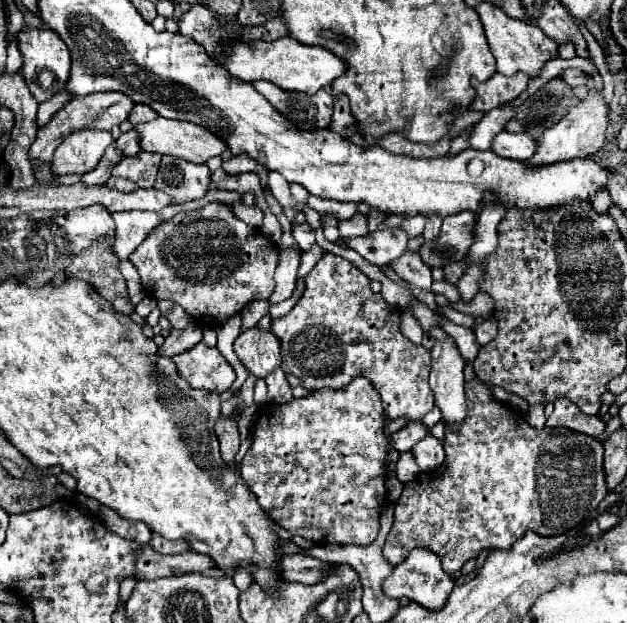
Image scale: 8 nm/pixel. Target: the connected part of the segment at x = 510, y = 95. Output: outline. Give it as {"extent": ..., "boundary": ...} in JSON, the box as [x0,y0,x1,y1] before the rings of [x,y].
{"extent":[470,72,528,112],"boundary":[[[496,72],[486,82],[478,82],[476,78],[472,78],[472,88],[476,90],[476,98],[472,100],[470,108],[488,112],[508,100],[514,100],[518,94],[526,90],[526,86],[528,86],[528,78],[522,72],[514,76],[500,76]]]}

